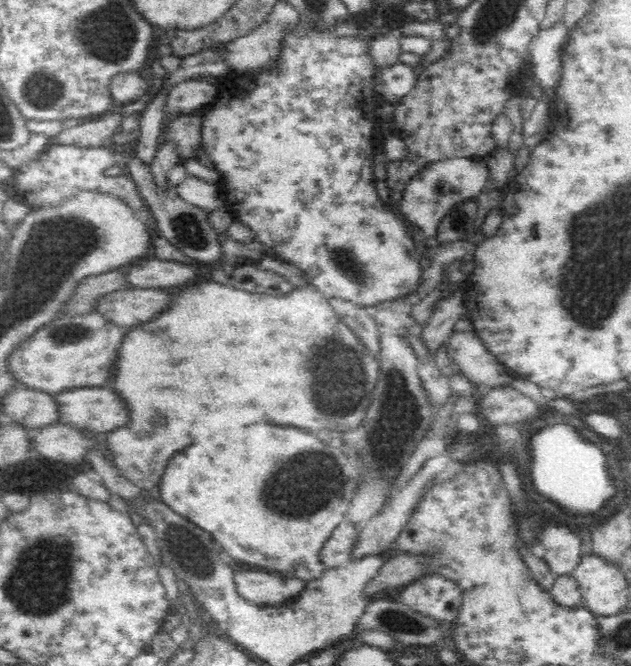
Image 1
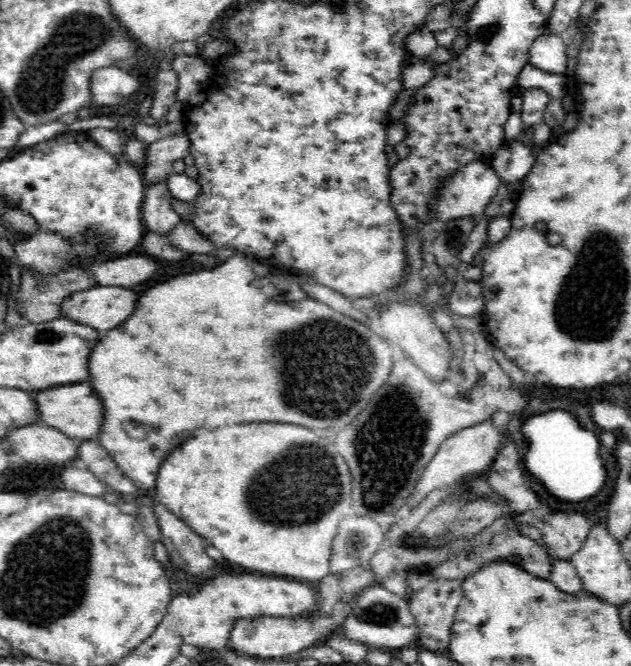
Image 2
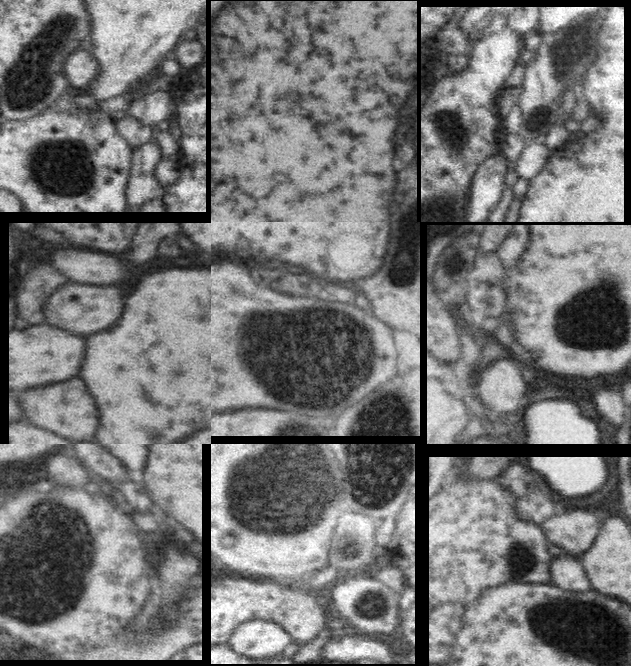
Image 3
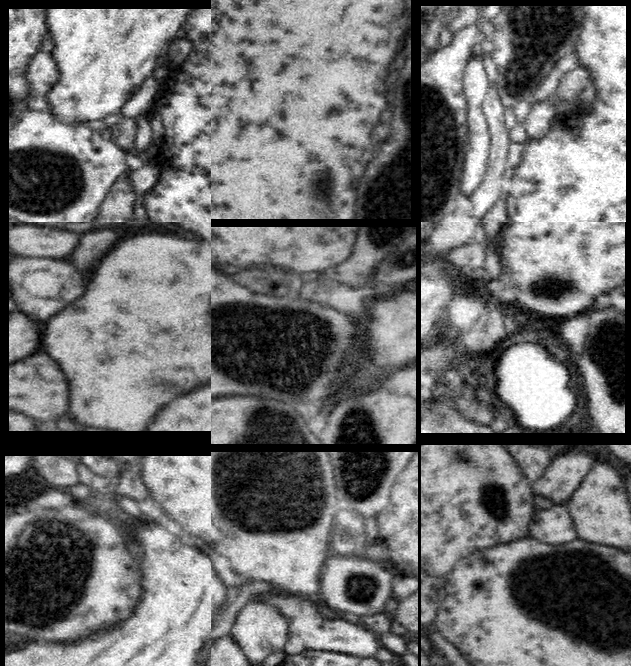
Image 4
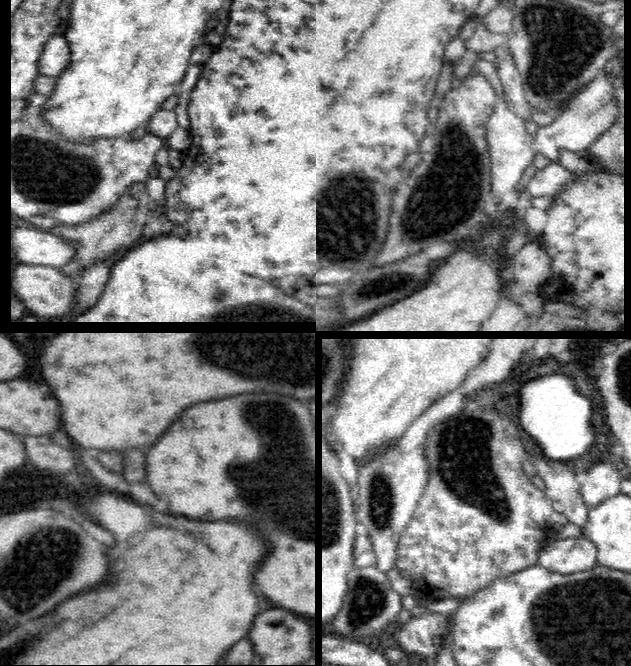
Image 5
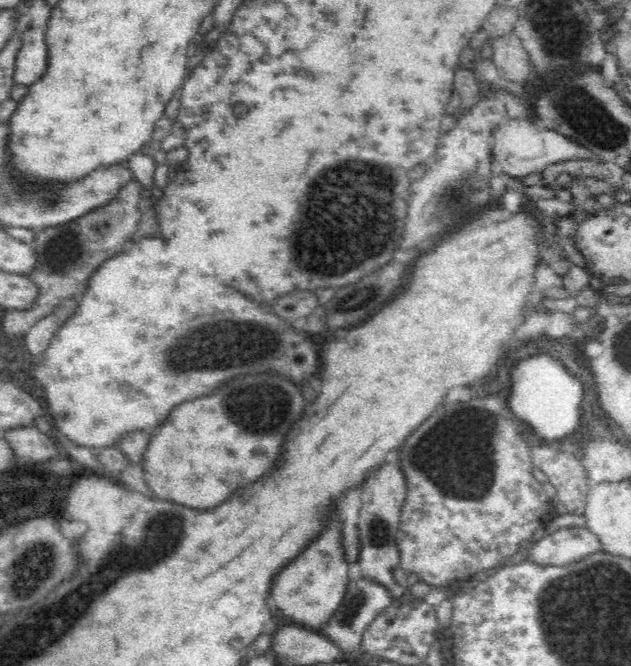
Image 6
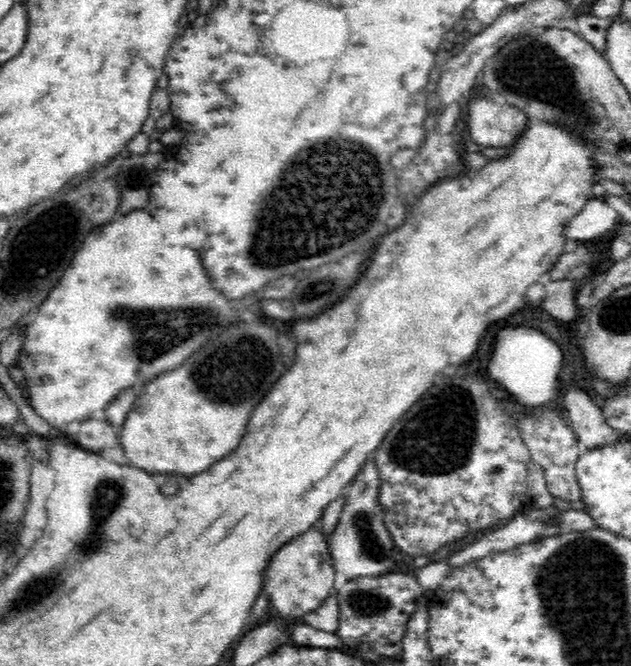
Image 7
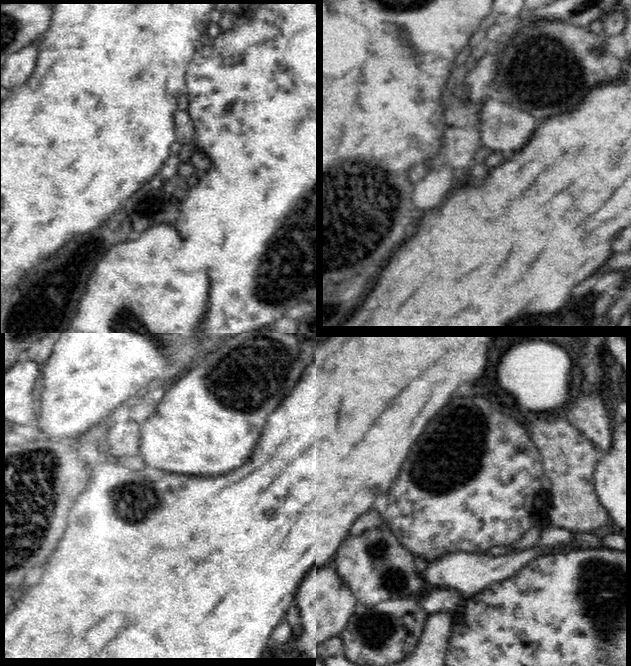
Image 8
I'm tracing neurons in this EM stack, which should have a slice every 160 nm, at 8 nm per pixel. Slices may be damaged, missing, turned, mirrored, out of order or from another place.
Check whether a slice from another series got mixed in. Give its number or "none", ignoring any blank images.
none

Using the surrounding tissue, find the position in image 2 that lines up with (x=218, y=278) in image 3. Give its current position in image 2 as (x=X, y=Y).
(x=219, y=287)

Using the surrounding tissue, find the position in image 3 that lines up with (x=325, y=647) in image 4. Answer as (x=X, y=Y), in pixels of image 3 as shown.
(x=326, y=656)

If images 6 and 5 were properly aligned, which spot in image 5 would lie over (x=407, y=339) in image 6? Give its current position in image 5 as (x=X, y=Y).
(x=413, y=344)

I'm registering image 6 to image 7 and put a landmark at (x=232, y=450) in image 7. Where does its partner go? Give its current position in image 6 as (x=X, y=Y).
(x=250, y=471)

